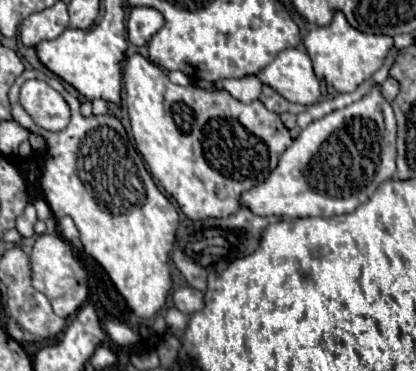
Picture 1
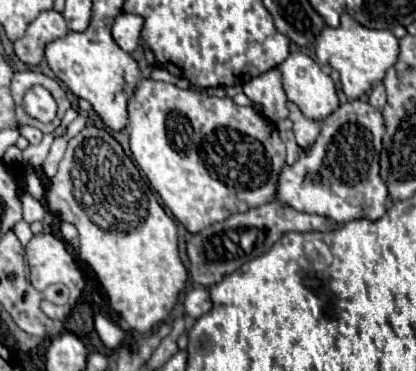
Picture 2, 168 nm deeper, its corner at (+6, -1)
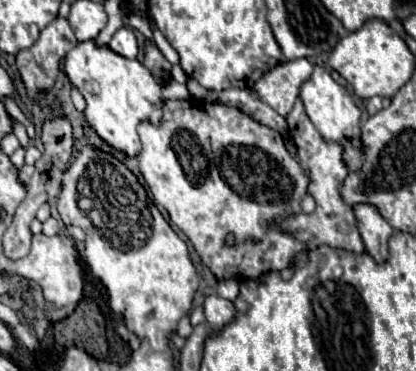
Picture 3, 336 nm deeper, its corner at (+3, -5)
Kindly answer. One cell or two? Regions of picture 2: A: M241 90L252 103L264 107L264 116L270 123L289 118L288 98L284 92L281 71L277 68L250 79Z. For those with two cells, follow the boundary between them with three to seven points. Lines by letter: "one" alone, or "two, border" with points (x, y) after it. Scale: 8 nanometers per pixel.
A: one

